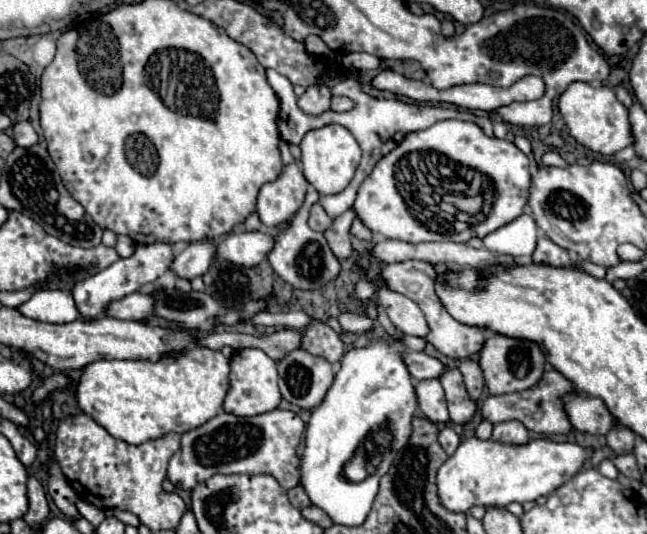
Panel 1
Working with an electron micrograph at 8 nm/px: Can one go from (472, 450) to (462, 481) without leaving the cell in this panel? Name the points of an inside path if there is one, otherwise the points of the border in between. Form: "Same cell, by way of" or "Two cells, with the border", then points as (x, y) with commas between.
Same cell, by way of (470, 466)

